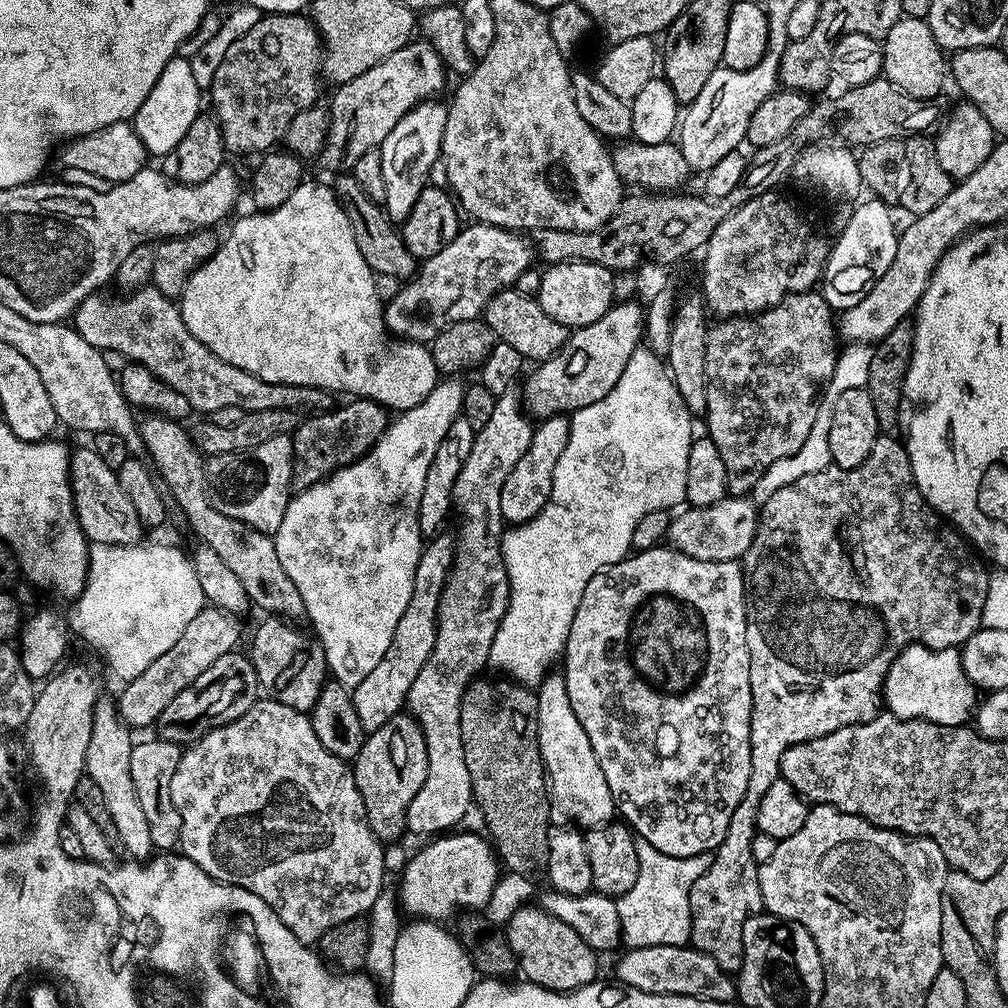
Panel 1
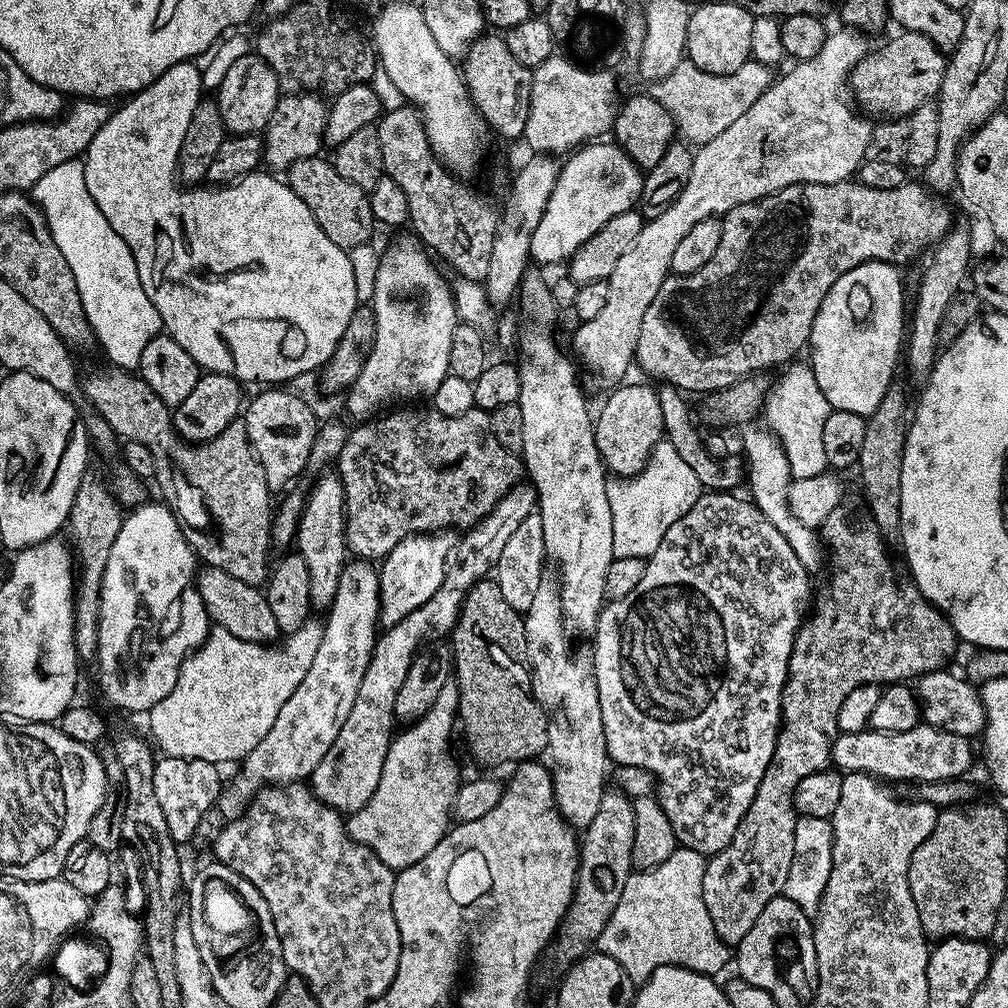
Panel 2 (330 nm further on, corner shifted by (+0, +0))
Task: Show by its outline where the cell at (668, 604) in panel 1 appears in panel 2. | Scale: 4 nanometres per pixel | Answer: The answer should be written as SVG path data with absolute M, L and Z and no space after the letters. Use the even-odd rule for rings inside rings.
M705 491L698 502L694 502L694 506L690 506L690 510L686 510L686 514L682 514L682 518L678 518L670 530L666 530L662 546L658 546L658 550L647 557L646 574L642 574L638 586L634 586L626 598L608 600L601 608L594 633L596 648L591 651L609 761L620 766L638 766L655 776L658 799L662 810L666 810L666 818L670 818L670 826L674 826L677 845L700 852L705 858L721 852L730 838L734 838L734 830L738 830L746 810L750 810L758 782L762 782L762 774L766 774L766 766L770 766L774 758L782 719L780 703L784 683L788 681L788 663L796 632L802 623L800 604L808 600L809 569L798 562L798 554L790 550L790 542L786 542L778 526L774 526L774 522L770 522L770 518L766 518L766 514L762 514L762 510L758 510L751 499L743 500L736 495L740 494Z

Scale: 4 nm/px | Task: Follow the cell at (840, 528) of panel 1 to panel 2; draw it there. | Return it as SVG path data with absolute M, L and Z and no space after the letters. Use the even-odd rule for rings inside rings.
M847 507L836 508L822 526L822 540L830 553L830 564L836 571L832 580L832 604L836 608L820 608L816 616L803 621L796 632L796 641L788 663L788 681L780 703L780 733L776 739L774 758L758 782L754 802L742 818L734 838L721 851L705 863L702 878L702 900L714 922L716 936L729 946L739 946L742 938L750 934L750 926L758 922L758 914L766 910L766 902L783 893L786 874L790 874L790 862L794 862L794 830L796 829L796 807L794 790L806 774L821 772L829 767L832 747L840 732L839 711L847 695L863 684L887 686L897 682L908 682L928 672L939 672L956 652L958 637L954 626L942 612L917 590L911 582L903 584L896 573L896 564L888 553L885 537L872 522L855 524Z

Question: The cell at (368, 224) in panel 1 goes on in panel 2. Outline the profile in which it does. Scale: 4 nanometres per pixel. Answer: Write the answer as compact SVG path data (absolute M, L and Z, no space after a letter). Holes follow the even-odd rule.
M319 155L294 162L286 169L286 182L294 194L298 194L298 198L310 206L310 214L314 214L318 226L322 226L322 234L326 234L334 246L349 250L373 239L374 221L368 192L354 186L354 182L349 182L347 178L342 178L331 159Z

